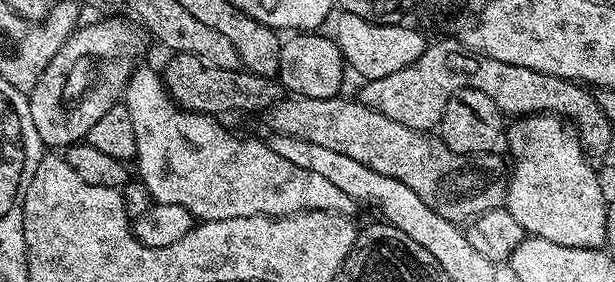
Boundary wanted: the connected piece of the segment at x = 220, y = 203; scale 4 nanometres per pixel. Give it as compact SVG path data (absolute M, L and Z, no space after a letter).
M136 68L123 90L122 104L129 111L133 132L137 134L137 151L134 160L139 161L138 180L149 191L154 204L176 204L185 207L199 221L237 219L238 217L288 217L294 213L325 211L326 213L354 214L356 202L345 191L333 187L329 179L304 171L301 167L281 159L277 151L269 148L266 140L249 141L234 137L223 125L218 125L214 116L206 113L190 113L176 105L162 76L151 69Z

